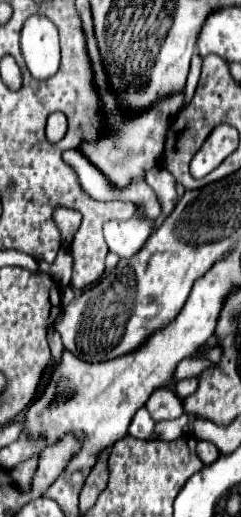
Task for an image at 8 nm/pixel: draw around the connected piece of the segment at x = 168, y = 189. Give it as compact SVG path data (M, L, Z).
M155 167L147 173L147 183L149 187L157 193L157 197L161 199L161 205L163 205L163 215L157 219L155 223L155 229L161 225L161 221L173 211L175 203L177 203L177 193L175 193L175 177L167 171L167 169L161 169L161 167Z

